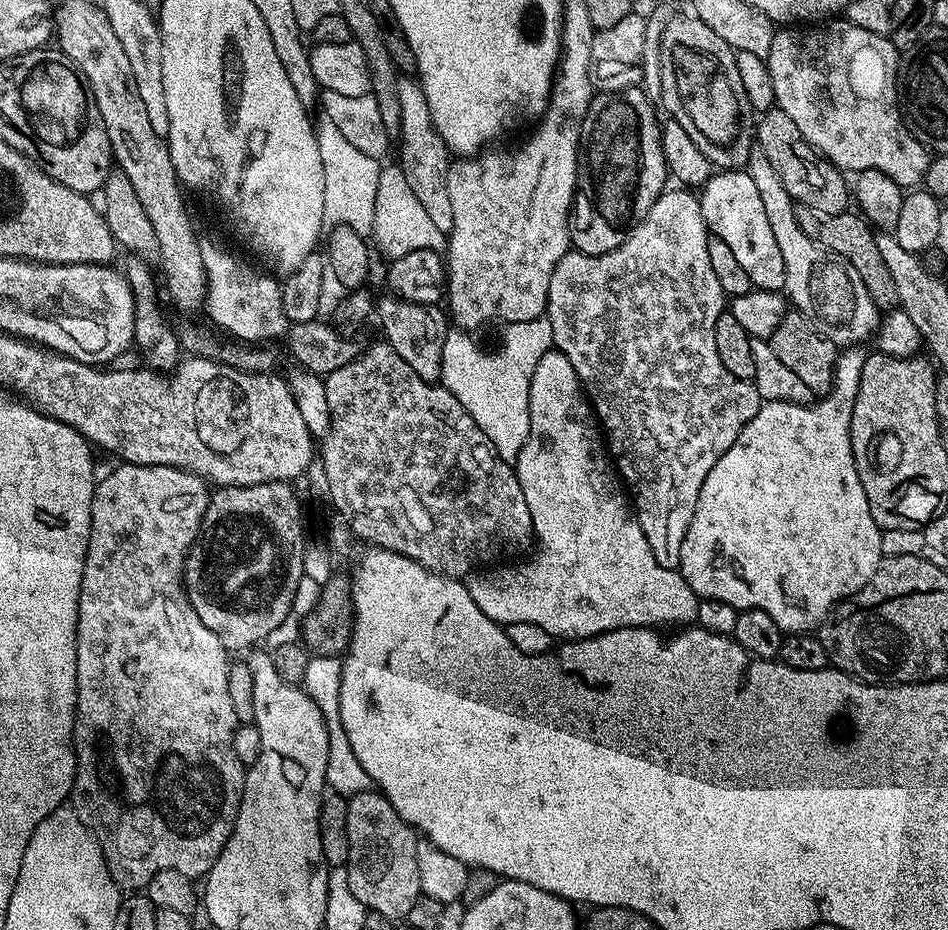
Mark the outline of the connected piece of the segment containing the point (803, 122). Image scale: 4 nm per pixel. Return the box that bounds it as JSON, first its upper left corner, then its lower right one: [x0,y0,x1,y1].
[766,18,930,190]

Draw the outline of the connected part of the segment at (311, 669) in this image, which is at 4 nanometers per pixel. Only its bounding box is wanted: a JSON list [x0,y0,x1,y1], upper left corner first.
[302,656,373,798]

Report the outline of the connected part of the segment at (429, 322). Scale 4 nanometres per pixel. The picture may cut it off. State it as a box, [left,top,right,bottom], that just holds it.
[378,294,450,384]

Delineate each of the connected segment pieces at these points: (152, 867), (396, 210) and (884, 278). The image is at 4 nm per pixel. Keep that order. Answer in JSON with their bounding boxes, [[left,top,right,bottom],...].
[[70,463,246,890],[370,163,446,258],[796,206,899,310]]

